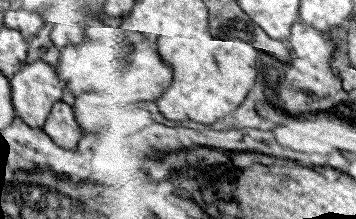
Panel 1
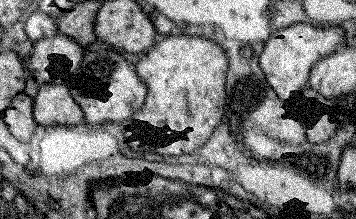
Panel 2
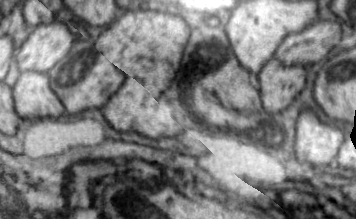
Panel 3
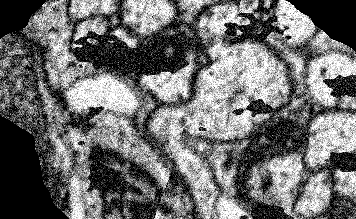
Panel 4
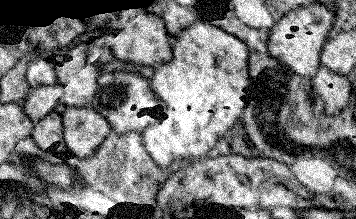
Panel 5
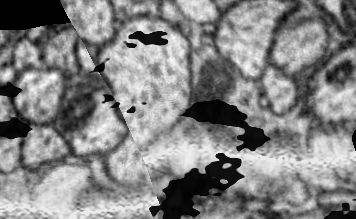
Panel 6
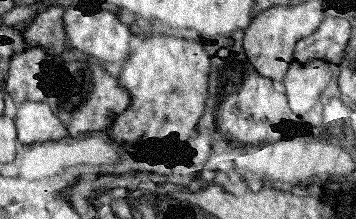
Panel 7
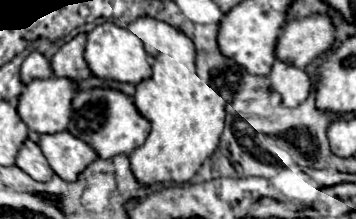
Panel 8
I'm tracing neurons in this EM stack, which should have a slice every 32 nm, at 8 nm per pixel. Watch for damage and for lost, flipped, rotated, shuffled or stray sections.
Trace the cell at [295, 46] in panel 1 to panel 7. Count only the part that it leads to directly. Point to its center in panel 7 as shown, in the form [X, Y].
[302, 83]

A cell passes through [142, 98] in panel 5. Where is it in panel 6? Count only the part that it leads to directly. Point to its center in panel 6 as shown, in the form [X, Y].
[88, 119]

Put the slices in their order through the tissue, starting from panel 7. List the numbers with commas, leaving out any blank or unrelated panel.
7, 3, 2, 1, 4, 6, 8, 5

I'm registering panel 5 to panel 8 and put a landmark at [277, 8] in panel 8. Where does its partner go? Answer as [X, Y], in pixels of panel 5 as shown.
[326, 18]

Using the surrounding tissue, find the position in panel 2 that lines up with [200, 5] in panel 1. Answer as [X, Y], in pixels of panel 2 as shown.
[220, 58]

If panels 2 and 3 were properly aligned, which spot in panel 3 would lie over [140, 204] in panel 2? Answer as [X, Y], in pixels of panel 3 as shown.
[127, 191]

